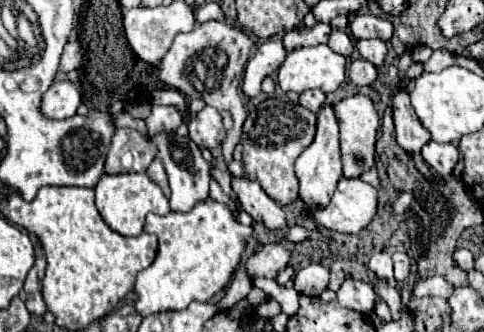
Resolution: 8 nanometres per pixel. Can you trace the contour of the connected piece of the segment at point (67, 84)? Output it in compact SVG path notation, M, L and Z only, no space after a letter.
M57 81L53 83L43 99L41 99L41 113L49 119L69 119L75 115L77 107L81 105L79 87L73 81Z

